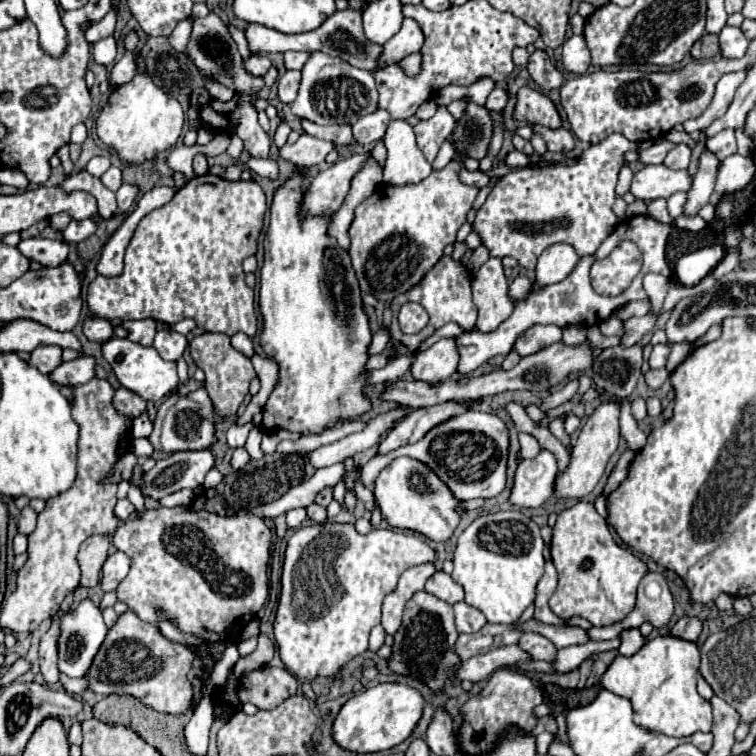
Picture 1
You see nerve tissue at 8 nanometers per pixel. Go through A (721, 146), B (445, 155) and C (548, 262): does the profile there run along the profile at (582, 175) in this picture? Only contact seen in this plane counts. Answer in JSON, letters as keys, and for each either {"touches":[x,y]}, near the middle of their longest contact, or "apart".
{"A":"apart","B":"apart","C":{"touches":[554,244]}}

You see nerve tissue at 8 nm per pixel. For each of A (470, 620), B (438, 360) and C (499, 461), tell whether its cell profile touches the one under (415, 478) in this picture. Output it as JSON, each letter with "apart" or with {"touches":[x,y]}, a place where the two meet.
{"A":"apart","B":"apart","C":{"touches":[434,473]}}

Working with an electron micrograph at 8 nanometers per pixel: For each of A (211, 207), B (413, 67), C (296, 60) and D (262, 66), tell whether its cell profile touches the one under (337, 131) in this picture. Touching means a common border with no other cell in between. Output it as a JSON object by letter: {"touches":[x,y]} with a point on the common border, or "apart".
{"A":"apart","B":"apart","C":"apart","D":"apart"}

